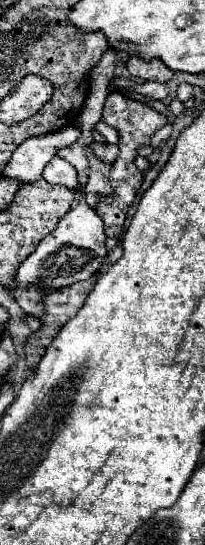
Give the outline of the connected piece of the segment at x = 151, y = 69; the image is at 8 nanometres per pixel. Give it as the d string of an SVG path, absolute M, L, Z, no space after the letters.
M137 56L129 58L127 70L131 76L143 78L143 80L153 80L153 82L169 82L173 78L173 72L163 62L159 62L159 60L145 62L145 60L139 60Z

